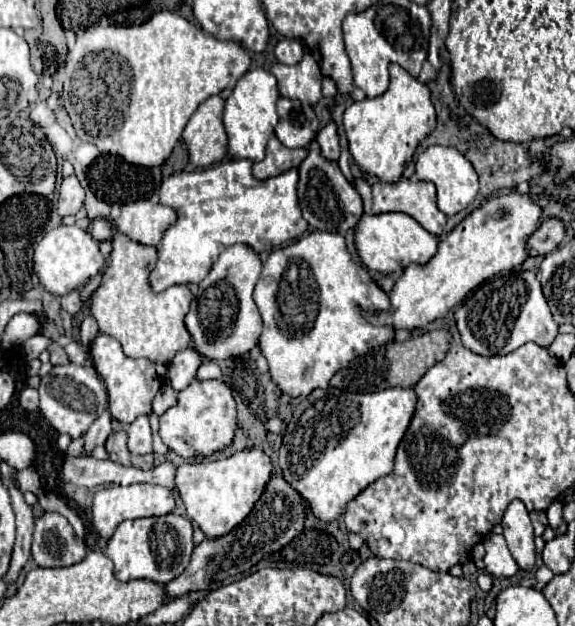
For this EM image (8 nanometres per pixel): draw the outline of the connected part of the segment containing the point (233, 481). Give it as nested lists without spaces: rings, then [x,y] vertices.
[[[262,449],[238,451],[228,459],[182,463],[176,469],[176,491],[184,501],[188,517],[202,529],[202,533],[208,539],[220,539],[248,517],[270,475],[272,463]]]

